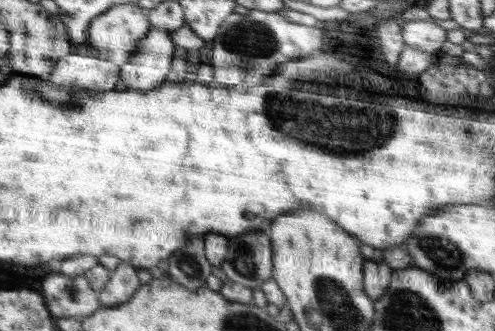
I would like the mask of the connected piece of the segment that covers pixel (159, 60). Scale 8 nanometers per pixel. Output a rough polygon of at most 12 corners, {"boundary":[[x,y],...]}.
{"boundary":[[154,28],[121,65],[128,89],[160,86],[174,58],[170,31]]}

